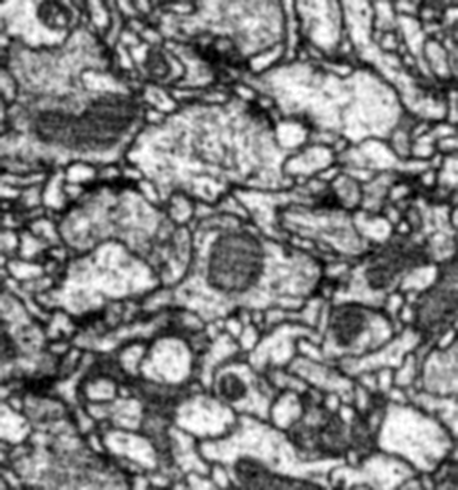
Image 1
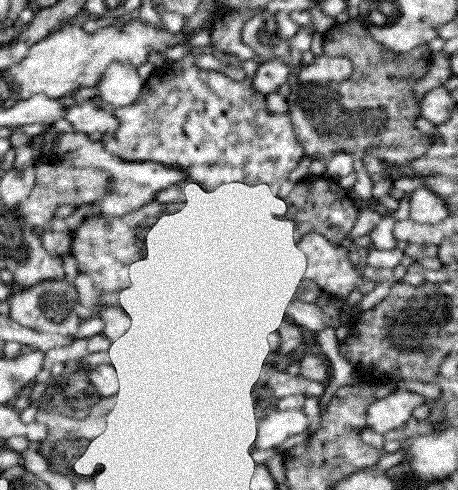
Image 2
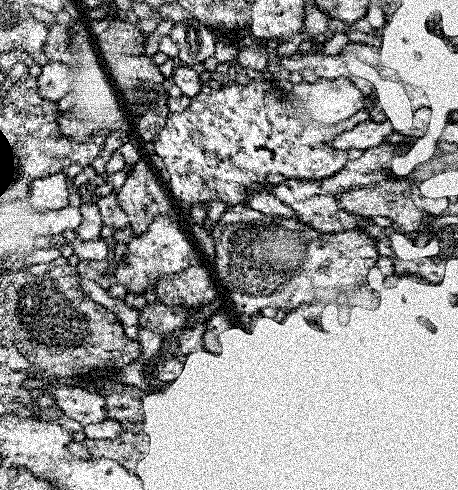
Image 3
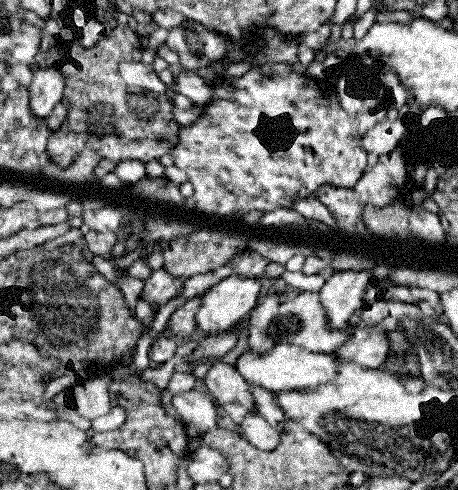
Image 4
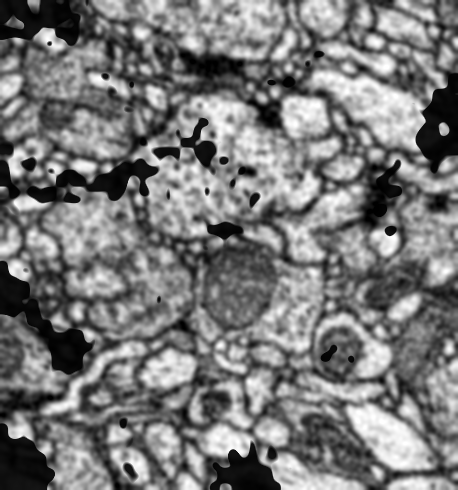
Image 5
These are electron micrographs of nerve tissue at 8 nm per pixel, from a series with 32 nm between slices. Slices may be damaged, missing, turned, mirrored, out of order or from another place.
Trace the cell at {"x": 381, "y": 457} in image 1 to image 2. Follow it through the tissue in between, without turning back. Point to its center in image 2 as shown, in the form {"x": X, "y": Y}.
{"x": 0, "y": 421}

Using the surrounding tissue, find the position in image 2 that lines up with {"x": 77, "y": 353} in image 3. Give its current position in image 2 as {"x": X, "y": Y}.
{"x": 390, "y": 357}

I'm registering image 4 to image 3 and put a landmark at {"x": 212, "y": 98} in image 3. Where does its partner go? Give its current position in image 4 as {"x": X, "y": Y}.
{"x": 233, "y": 103}

